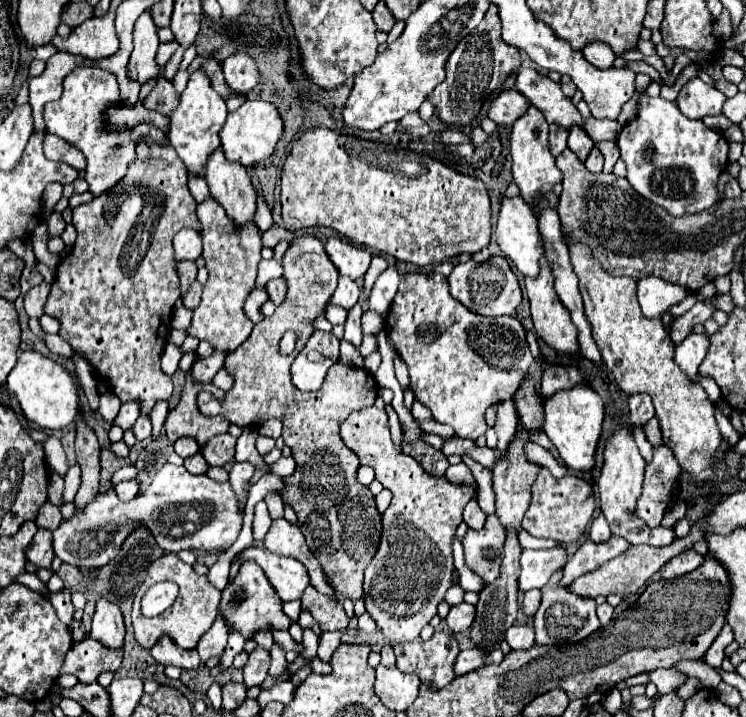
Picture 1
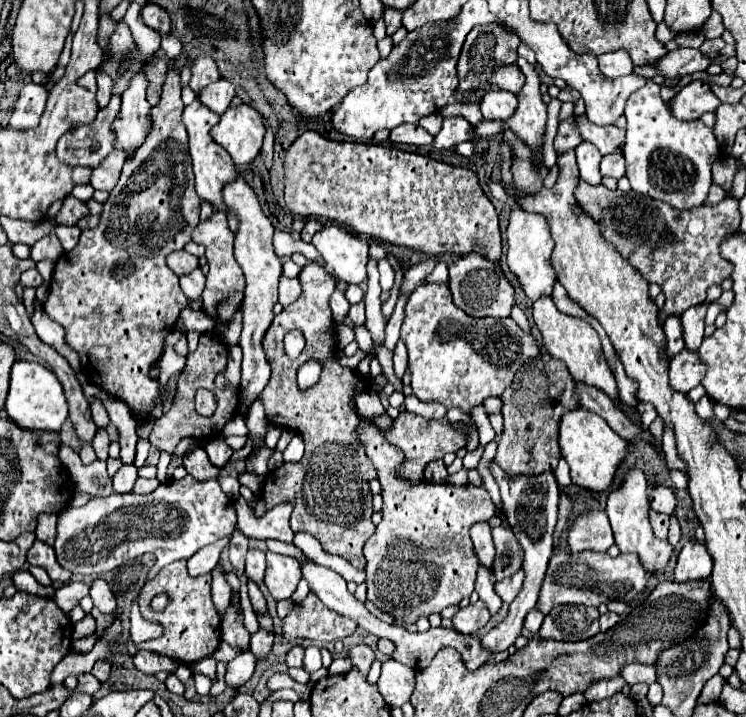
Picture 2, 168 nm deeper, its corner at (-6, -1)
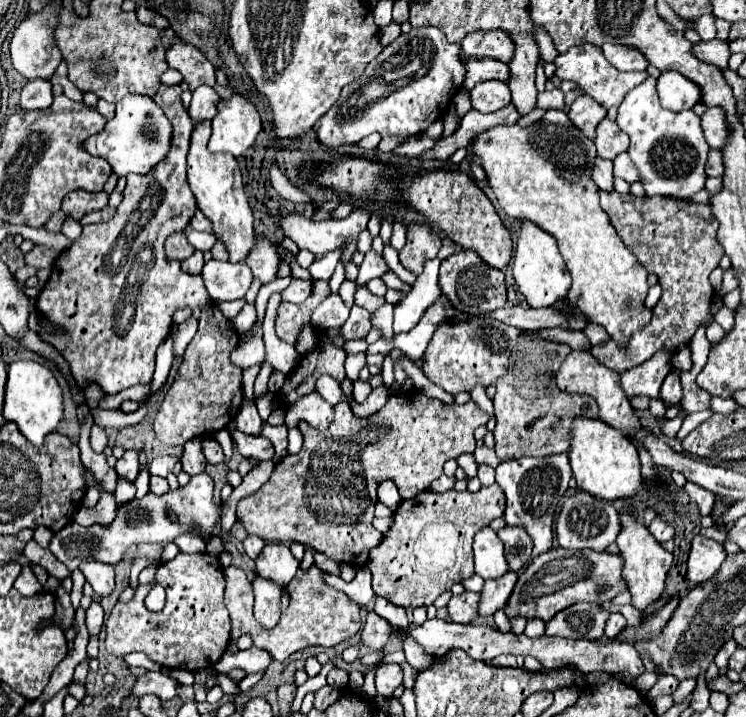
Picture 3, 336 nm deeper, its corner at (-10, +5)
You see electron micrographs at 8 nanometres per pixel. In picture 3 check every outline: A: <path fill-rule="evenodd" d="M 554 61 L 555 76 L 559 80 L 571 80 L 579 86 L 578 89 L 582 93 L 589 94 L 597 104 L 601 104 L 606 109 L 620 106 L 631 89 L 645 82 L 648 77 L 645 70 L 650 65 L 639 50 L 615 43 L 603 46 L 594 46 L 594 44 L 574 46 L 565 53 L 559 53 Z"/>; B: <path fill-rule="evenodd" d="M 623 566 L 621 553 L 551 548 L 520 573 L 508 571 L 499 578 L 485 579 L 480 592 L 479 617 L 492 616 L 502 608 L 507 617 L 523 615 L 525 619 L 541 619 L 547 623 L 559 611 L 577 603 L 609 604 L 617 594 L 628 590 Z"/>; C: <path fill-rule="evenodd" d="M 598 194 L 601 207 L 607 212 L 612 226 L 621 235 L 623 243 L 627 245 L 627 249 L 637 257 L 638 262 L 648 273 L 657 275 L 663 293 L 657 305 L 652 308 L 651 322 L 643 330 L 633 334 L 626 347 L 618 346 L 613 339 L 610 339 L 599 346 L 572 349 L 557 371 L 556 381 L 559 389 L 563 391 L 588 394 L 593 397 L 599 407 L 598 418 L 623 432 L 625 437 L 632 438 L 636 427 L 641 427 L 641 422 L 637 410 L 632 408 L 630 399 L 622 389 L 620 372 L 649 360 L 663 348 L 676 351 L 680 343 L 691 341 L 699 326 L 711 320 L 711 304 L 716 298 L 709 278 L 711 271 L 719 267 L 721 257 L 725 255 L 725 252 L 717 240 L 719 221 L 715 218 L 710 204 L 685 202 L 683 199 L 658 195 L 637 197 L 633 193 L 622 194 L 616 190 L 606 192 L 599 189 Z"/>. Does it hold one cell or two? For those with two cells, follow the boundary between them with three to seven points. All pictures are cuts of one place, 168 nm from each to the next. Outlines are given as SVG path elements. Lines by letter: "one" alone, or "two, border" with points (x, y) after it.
A: two, border (600, 46), (602, 55), (617, 69), (621, 71), (644, 71)
B: two, border (519, 573), (511, 591), (504, 608)
C: two, border (591, 348), (593, 354), (601, 362), (619, 373)

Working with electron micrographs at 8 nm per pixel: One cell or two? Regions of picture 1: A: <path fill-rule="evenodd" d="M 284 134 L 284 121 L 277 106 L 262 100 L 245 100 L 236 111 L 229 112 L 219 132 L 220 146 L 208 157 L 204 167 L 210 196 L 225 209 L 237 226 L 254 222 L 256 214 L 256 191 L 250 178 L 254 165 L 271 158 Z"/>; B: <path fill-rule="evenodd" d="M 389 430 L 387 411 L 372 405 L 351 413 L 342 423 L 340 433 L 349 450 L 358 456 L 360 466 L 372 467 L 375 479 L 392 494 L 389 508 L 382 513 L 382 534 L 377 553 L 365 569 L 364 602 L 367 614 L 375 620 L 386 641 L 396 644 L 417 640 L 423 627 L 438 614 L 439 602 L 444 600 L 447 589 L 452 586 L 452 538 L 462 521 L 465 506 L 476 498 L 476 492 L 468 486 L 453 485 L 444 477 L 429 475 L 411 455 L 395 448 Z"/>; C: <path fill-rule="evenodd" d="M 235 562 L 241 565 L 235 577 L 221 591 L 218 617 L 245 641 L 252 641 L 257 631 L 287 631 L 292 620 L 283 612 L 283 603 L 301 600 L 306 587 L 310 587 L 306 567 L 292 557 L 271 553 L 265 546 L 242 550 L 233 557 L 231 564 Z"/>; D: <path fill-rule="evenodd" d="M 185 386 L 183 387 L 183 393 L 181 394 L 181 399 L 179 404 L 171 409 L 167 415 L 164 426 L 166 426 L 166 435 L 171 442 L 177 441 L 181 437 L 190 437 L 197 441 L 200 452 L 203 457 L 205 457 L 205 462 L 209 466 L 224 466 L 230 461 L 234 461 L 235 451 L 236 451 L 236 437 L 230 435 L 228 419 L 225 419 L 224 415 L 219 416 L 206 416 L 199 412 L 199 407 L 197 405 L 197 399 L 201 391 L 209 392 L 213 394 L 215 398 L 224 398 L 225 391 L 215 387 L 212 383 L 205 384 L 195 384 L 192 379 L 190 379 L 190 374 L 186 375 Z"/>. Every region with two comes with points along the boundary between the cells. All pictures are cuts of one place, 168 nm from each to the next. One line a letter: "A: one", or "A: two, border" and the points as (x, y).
A: two, border (220, 146), (226, 158), (250, 169)
B: one
C: two, border (241, 564), (246, 559), (254, 560), (264, 572), (276, 594), (284, 601)
D: two, border (227, 432), (225, 431), (213, 436), (202, 448)

